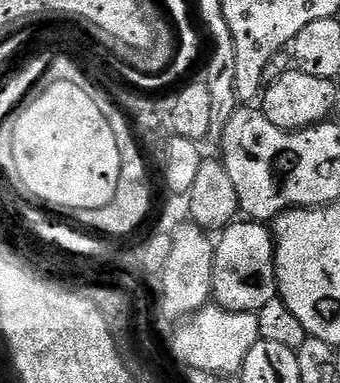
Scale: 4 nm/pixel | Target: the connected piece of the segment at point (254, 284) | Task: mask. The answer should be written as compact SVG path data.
M247 218L233 222L219 233L214 247L212 300L215 303L231 312L258 313L266 302L277 299L276 242L267 223Z

